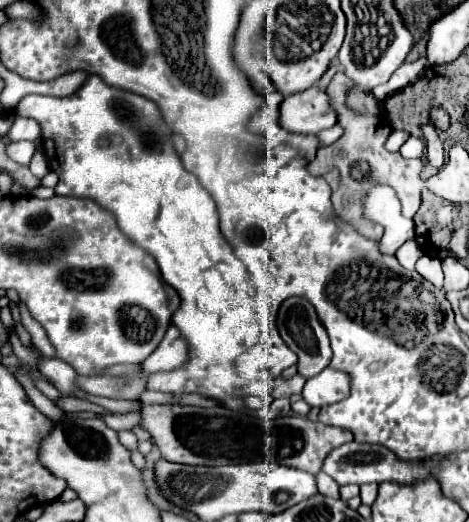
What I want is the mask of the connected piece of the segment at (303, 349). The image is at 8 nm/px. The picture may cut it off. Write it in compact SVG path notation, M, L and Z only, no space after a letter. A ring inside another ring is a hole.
M297 299L285 301L279 309L277 327L279 327L279 333L281 333L283 341L287 343L287 347L297 353L297 357L299 357L297 367L299 367L299 373L303 377L307 377L307 379L315 377L317 373L321 373L331 363L331 347L329 347L327 331L319 323L319 319L317 319L317 315L315 315L315 311L309 303L303 303L303 301L297 301Z

